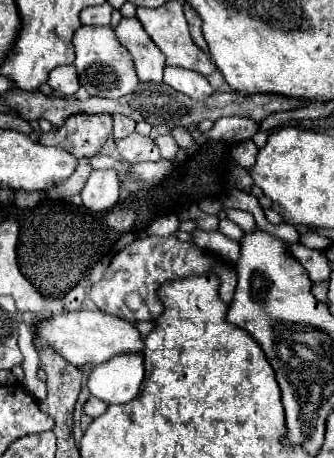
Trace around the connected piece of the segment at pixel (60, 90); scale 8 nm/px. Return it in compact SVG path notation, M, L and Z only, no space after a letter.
M59 66L49 74L49 82L47 82L59 96L71 98L75 96L75 92L79 90L79 78L73 66Z

